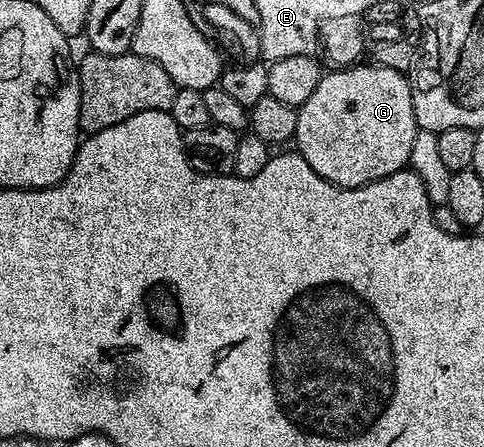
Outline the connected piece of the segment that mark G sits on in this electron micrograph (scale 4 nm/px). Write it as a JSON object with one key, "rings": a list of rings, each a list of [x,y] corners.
{"rings":[[[355,64],[353,67],[338,67],[320,79],[316,91],[308,95],[303,105],[297,106],[298,118],[294,141],[303,161],[325,181],[331,181],[345,189],[355,189],[385,177],[391,177],[411,164],[414,140],[420,136],[416,115],[412,107],[412,91],[405,72],[398,72],[386,65]]]}

